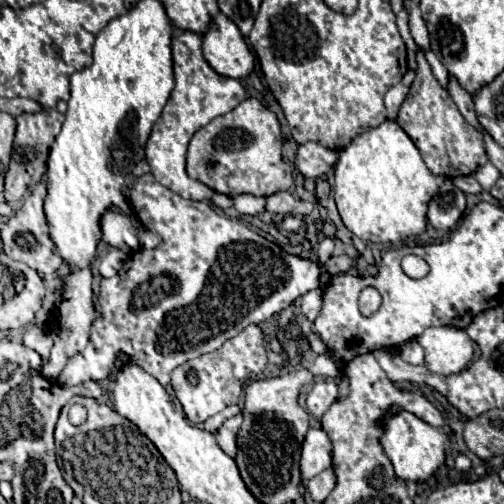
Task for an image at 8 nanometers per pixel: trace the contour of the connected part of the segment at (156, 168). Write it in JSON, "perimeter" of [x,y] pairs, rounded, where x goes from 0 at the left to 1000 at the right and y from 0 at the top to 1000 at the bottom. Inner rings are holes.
{"perimeter":[[[361,63],[341,79],[341,119],[349,171],[290,282],[290,321],[298,325],[298,341],[306,345],[306,353],[341,381],[373,397],[417,397],[425,389],[425,377],[405,369],[401,361],[381,357],[369,345],[369,294],[393,254],[409,250],[429,230],[440,230],[468,214],[488,194],[488,179],[472,159],[437,151],[417,135],[417,127],[401,111],[401,71],[385,63]]]}

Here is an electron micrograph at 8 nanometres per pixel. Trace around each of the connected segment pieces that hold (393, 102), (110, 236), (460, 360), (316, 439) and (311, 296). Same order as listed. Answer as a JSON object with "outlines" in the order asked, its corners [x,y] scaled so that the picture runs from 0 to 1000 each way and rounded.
{"outlines":[[[[810,139],[798,159],[790,167],[782,167],[766,190],[762,190],[762,206],[770,214],[770,234],[782,238],[790,230],[790,218],[794,218],[794,206],[802,202],[802,194],[810,190],[813,183],[813,171],[817,171],[817,159],[821,159],[821,139]]],[[[218,417],[202,429],[202,476],[250,504],[262,504],[278,492],[274,456],[262,448],[258,433],[234,417]]],[[[853,647],[825,675],[845,698],[845,730],[881,746],[917,738],[940,702],[933,667],[913,651]]],[[[615,849],[599,881],[599,948],[615,952],[659,925],[659,873],[639,849]]],[[[631,571],[631,575],[619,575],[619,579],[611,579],[611,583],[603,583],[599,587],[599,599],[595,599],[595,611],[599,611],[599,623],[615,635],[615,639],[623,639],[627,635],[627,627],[635,627],[635,611],[639,611],[639,575]]]]}

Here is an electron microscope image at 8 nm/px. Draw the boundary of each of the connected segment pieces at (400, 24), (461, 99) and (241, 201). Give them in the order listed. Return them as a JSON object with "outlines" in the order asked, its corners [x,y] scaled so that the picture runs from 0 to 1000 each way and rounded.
{"outlines":[[[[798,20],[798,24],[786,30],[786,48],[790,60],[794,60],[798,79],[802,79],[802,83],[806,83],[806,91],[810,91],[810,99],[825,103],[829,95],[825,95],[825,87],[821,87],[817,71],[813,71],[813,63],[810,63],[810,28],[806,28],[806,20]]],[[[893,147],[893,159],[889,159],[889,183],[893,183],[901,206],[909,210],[909,218],[917,222],[917,230],[925,234],[925,242],[937,246],[937,250],[944,250],[948,258],[956,258],[952,246],[948,246],[948,238],[944,238],[937,190],[929,190],[929,183],[921,183],[921,175],[913,175],[913,167],[905,167],[905,159],[897,159],[897,147]]],[[[476,385],[464,393],[464,413],[476,425],[496,425],[496,429],[520,429],[528,421],[528,393],[500,389],[500,385]]]]}

